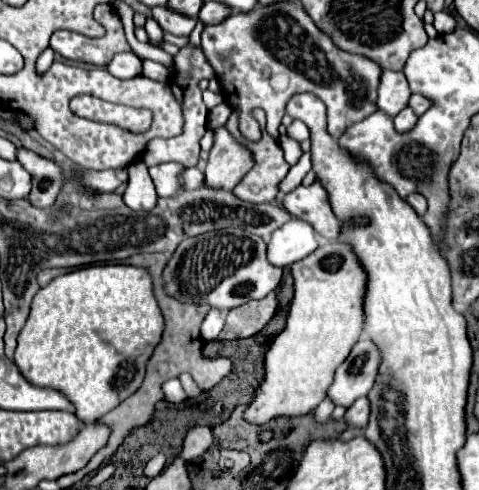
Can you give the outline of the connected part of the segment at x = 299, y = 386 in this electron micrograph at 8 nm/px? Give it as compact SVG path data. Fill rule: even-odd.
M330 242L316 248L304 260L292 264L292 276L296 294L290 302L286 328L272 340L266 352L266 378L244 414L250 424L266 424L276 416L302 416L312 412L326 398L336 368L346 360L364 330L364 290L368 276L364 276L360 260L356 260L356 254L344 242Z

